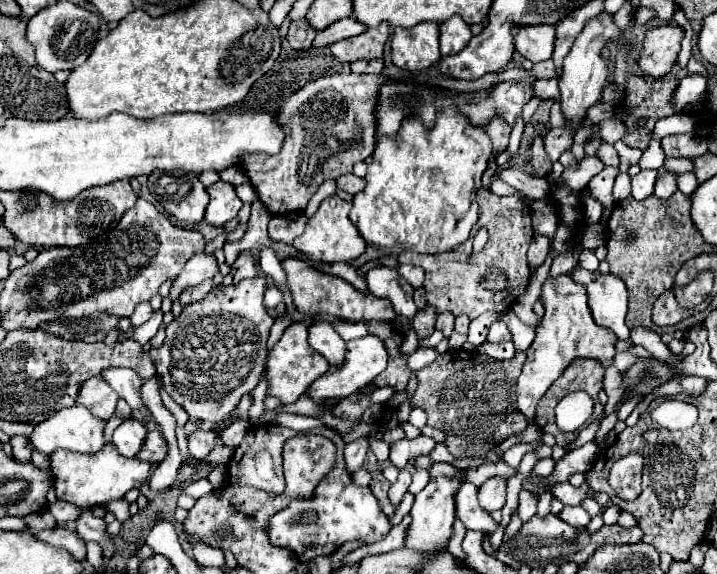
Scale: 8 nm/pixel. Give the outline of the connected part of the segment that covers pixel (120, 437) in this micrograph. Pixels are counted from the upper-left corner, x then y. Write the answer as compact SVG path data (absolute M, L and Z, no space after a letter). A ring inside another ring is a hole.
M126 419L122 425L114 429L114 439L112 443L118 447L118 451L124 457L134 457L142 445L142 439L146 435L146 427L138 419Z

